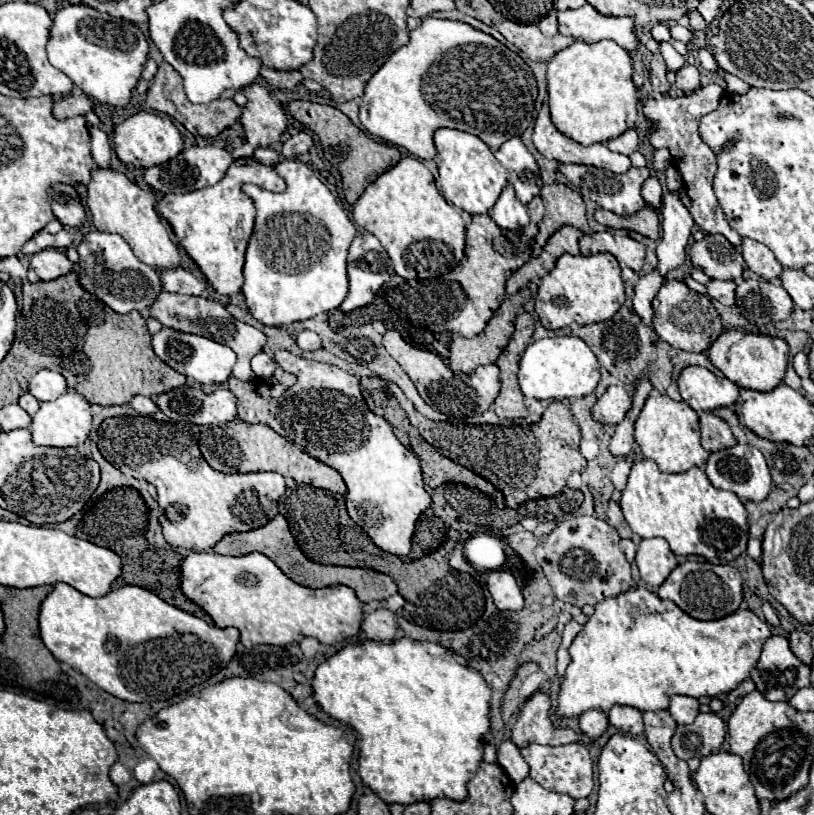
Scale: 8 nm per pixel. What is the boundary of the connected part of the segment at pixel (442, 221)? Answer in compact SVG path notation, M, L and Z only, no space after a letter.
M414 156L402 158L394 168L378 176L354 204L352 216L358 226L366 228L370 234L374 234L380 240L380 244L394 262L396 274L402 278L404 278L404 268L416 270L418 278L442 276L448 270L452 270L464 256L464 234L466 234L464 220L456 212L456 208L452 208L444 200L444 196L440 196L432 172L424 166L422 160Z

